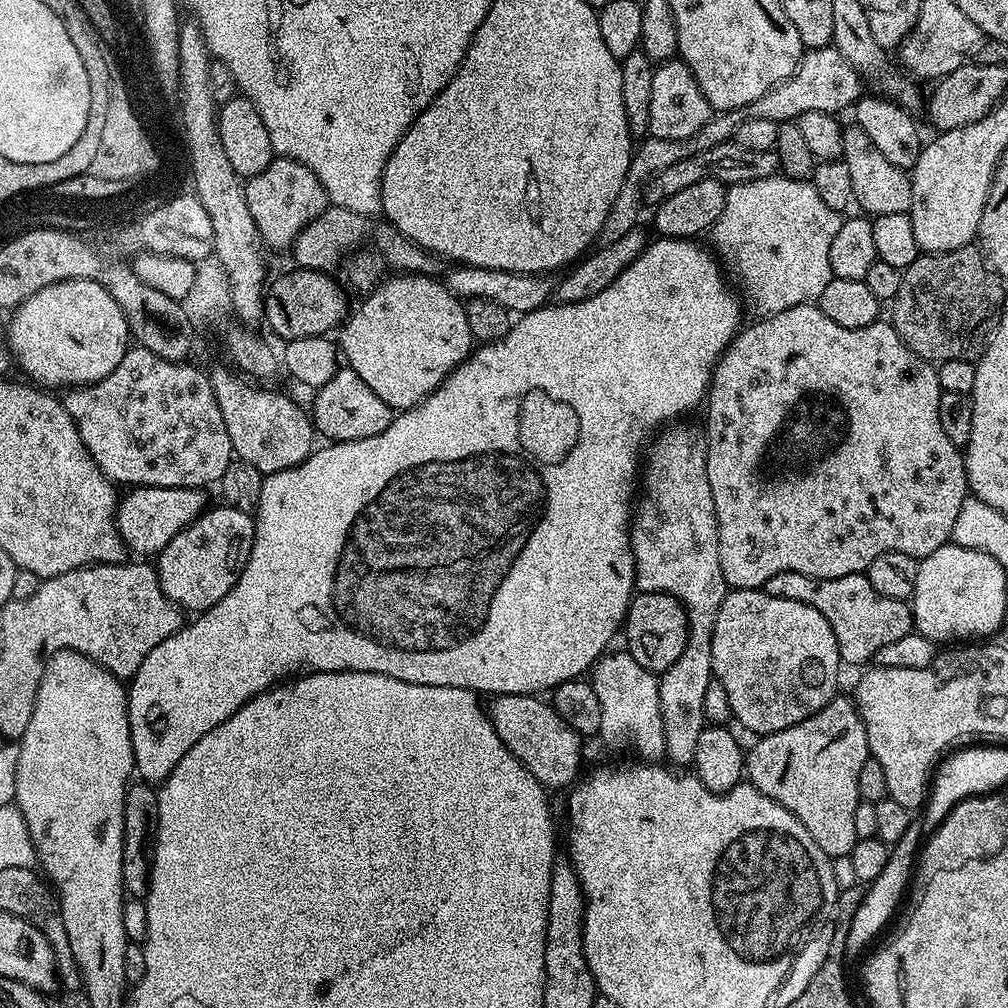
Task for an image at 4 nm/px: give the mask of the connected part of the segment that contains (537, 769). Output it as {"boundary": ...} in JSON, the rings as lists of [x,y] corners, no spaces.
{"boundary":[[[510,694],[493,696],[490,703],[492,724],[499,733],[500,740],[514,755],[519,756],[520,761],[530,770],[530,774],[534,774],[534,778],[538,778],[538,782],[544,785],[545,789],[567,789],[581,775],[582,736],[556,712],[547,699],[539,695]]]}

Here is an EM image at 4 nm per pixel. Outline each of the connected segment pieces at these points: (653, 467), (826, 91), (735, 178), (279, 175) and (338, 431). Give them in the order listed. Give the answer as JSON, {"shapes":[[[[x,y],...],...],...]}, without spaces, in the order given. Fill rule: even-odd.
{"shapes":[[[[688,422],[665,427],[655,437],[652,453],[651,448],[647,453],[638,503],[630,520],[630,547],[636,558],[637,589],[670,594],[688,613],[686,650],[682,650],[674,666],[658,676],[662,726],[665,728],[664,755],[673,760],[673,765],[688,766],[692,764],[694,750],[698,750],[698,734],[706,727],[706,690],[714,679],[714,622],[718,622],[718,610],[722,610],[722,602],[730,589],[718,558],[720,524],[716,521],[714,494],[710,492],[710,478],[706,472],[708,442],[701,429],[699,432],[694,425],[684,423]]],[[[834,46],[810,48],[800,58],[800,65],[790,78],[778,86],[766,90],[762,98],[748,105],[746,112],[754,118],[766,118],[777,122],[795,122],[806,110],[822,110],[840,114],[843,108],[851,109],[862,95],[861,73]]],[[[735,142],[710,146],[710,150],[702,150],[698,154],[690,154],[690,158],[682,158],[682,162],[674,162],[674,166],[662,170],[656,179],[648,186],[647,199],[659,202],[670,198],[670,194],[678,194],[686,190],[686,186],[694,186],[694,182],[703,180],[718,180],[725,186],[754,182],[758,178],[777,175],[780,158],[775,151],[746,150],[746,146]]],[[[281,156],[274,158],[262,174],[250,176],[244,180],[246,207],[250,210],[254,222],[258,226],[258,234],[269,249],[291,249],[292,243],[302,234],[302,230],[318,214],[322,214],[330,206],[330,201],[322,182],[302,162],[294,162]]],[[[347,366],[337,367],[334,378],[326,382],[326,386],[315,389],[310,407],[310,415],[315,431],[320,432],[328,442],[339,442],[341,440],[361,440],[362,438],[374,438],[390,426],[394,412],[388,407],[354,370]]]]}

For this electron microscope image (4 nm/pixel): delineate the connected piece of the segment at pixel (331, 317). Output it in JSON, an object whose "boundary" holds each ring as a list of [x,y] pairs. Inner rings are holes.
{"boundary":[[[309,268],[291,270],[276,281],[271,281],[264,297],[263,319],[268,320],[272,332],[281,336],[281,341],[328,336],[333,330],[343,325],[350,312],[348,296],[331,280],[328,272],[315,272]]]}

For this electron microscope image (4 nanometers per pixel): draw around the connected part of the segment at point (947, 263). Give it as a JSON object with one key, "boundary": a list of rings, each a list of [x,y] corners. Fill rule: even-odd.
{"boundary":[[[979,247],[921,254],[909,268],[903,269],[902,286],[898,286],[898,294],[890,301],[890,322],[904,340],[904,345],[926,361],[939,362],[950,358],[975,361],[996,328],[1001,310],[1006,307],[1004,284]]]}

